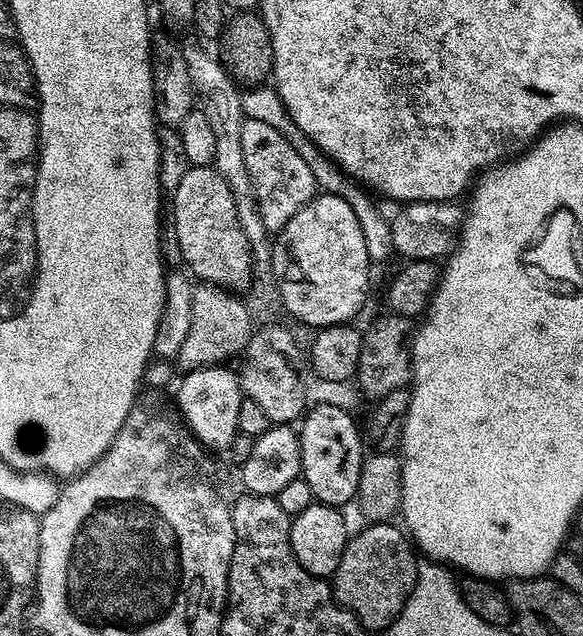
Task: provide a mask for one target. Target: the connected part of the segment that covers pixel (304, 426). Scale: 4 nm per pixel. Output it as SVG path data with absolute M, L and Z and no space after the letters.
M319 404L310 406L299 423L299 438L301 440L301 474L300 478L311 485L314 500L326 503L328 507L344 508L344 503L353 503L357 498L360 469L363 460L361 453L361 435L357 432L357 423L348 410L336 408L335 405Z

